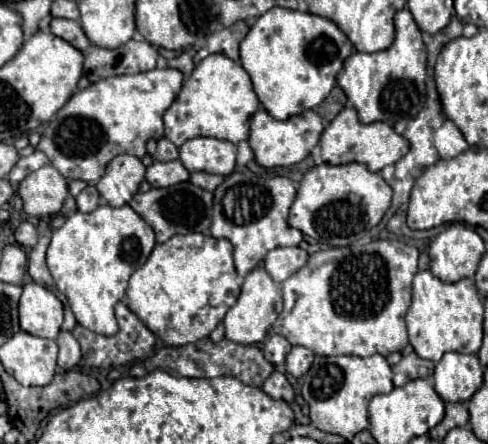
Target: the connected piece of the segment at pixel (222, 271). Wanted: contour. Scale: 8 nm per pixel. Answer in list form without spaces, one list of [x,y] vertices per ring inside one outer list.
[[[190,233],[190,235],[174,235],[166,243],[156,243],[148,261],[132,273],[128,279],[126,293],[119,302],[130,307],[130,311],[166,345],[188,345],[208,337],[216,329],[216,325],[224,319],[226,311],[236,303],[240,295],[240,283],[234,269],[232,259],[234,247],[226,239],[214,239],[212,235]]]

